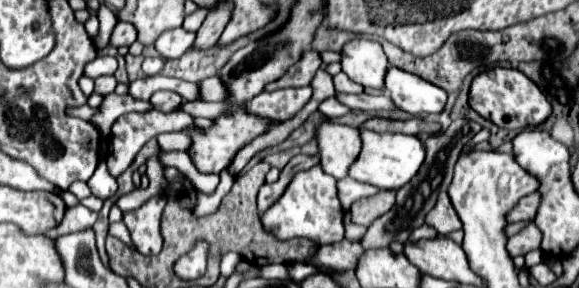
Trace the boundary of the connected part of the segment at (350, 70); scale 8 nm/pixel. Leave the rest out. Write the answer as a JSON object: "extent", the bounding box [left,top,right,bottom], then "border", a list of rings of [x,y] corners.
{"extent":[340,38,388,88],"border":[[[354,38],[346,42],[340,50],[340,64],[342,72],[348,74],[350,80],[362,86],[382,88],[388,60],[382,46],[376,40]]]}

